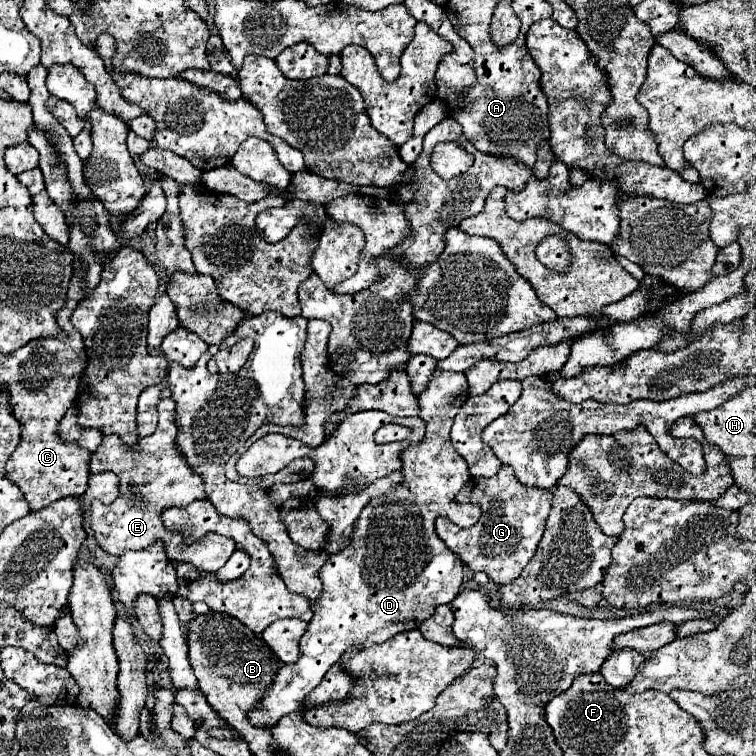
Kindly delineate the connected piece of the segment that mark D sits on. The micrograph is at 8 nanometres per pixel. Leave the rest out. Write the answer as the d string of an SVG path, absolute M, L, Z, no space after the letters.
M435 372L435 374L433 374L433 380L429 382L429 388L419 396L419 408L421 408L419 416L427 422L425 440L423 440L419 446L413 446L413 448L409 448L409 450L405 450L405 452L401 454L401 456L403 456L403 468L401 468L401 472L403 472L405 482L401 484L401 488L395 488L393 492L387 492L385 496L371 500L371 502L363 508L363 512L361 512L361 516L359 516L359 520L357 520L357 528L353 530L349 548L341 550L337 556L331 554L329 560L327 560L327 564L319 570L319 578L321 578L321 582L323 582L323 596L313 602L313 614L315 614L315 616L313 616L313 620L309 622L309 630L307 630L305 636L301 638L301 658L297 660L297 664L287 664L287 666L283 666L283 668L279 670L279 674L277 674L277 678L275 678L275 684L273 684L271 690L265 694L263 702L257 706L257 710L253 710L253 712L249 714L249 722L251 722L253 726L275 726L281 716L301 710L301 700L303 700L303 696L307 696L307 694L321 682L321 678L325 676L325 672L343 656L343 652L345 652L347 648L351 648L351 646L369 648L369 646L373 646L373 644L383 644L385 640L393 638L393 636L399 634L399 632L415 630L423 620L427 620L427 618L435 612L437 606L453 602L453 598L459 594L459 586L461 586L461 580L463 580L463 562L461 562L461 558L459 558L457 554L453 554L453 552L441 542L441 538L435 534L435 518L444 516L459 527L468 528L475 524L479 520L479 516L481 516L481 510L479 510L479 508L473 508L473 504L459 504L459 502L455 500L455 496L459 494L459 490L461 490L461 488L465 486L465 482L471 478L465 460L455 452L455 448L453 448L453 444L451 444L451 438L449 438L451 426L453 426L453 418L455 418L457 412L459 412L459 408L463 406L463 400L467 400L467 380L465 380L464 374L461 374L461 372Z

